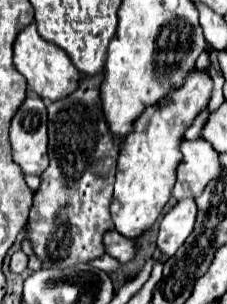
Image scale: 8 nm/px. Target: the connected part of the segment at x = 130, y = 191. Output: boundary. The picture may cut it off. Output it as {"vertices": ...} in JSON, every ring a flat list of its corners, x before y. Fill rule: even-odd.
{"vertices":[[193,70,185,78,185,84,173,92,173,96,161,100,159,106,147,108,135,122,133,132,123,140,117,162,115,192,109,206,115,230,121,236,137,238,159,218,163,206,171,198,171,188,175,184,175,168,181,160,179,144,183,140,183,132,207,106,211,98,211,86,211,78,205,72]]}

